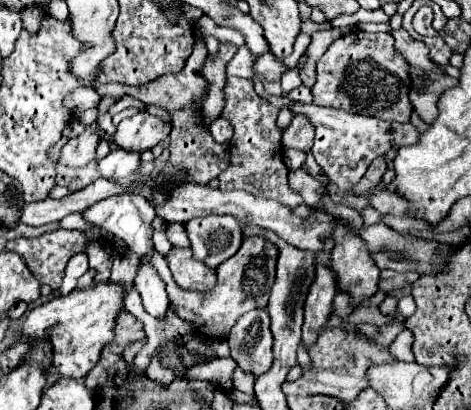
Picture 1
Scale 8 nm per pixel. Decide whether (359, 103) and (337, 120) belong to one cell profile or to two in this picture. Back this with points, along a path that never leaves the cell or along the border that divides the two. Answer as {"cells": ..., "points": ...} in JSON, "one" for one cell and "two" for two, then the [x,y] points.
{"cells":"two","points":[[313,102],[319,106],[333,107],[360,115],[369,115],[373,118],[397,121],[403,124],[409,122]]}

